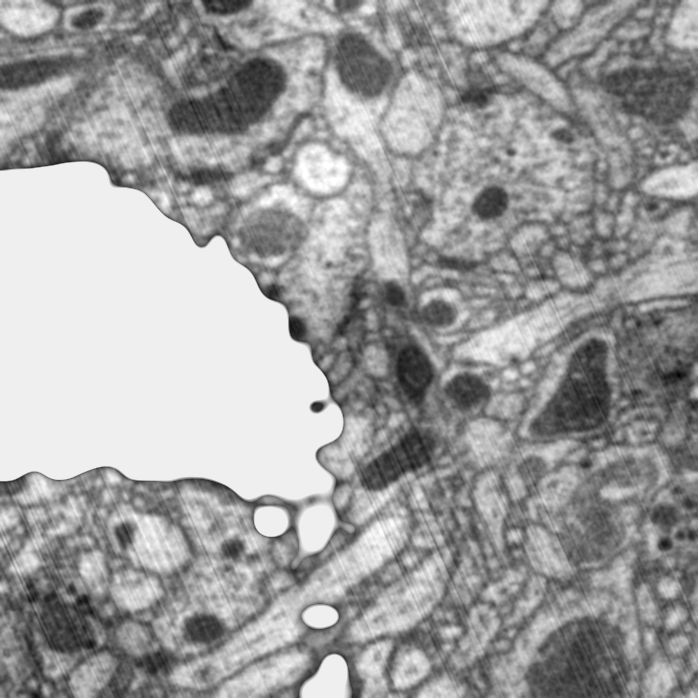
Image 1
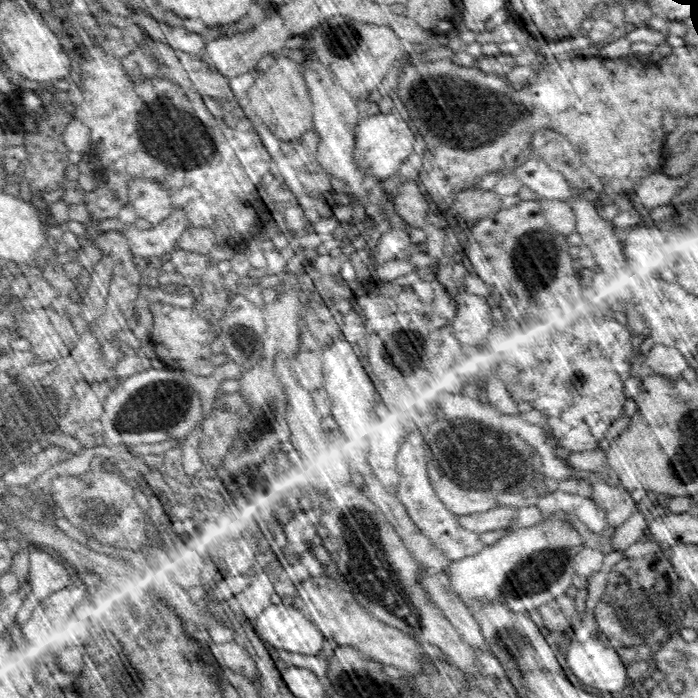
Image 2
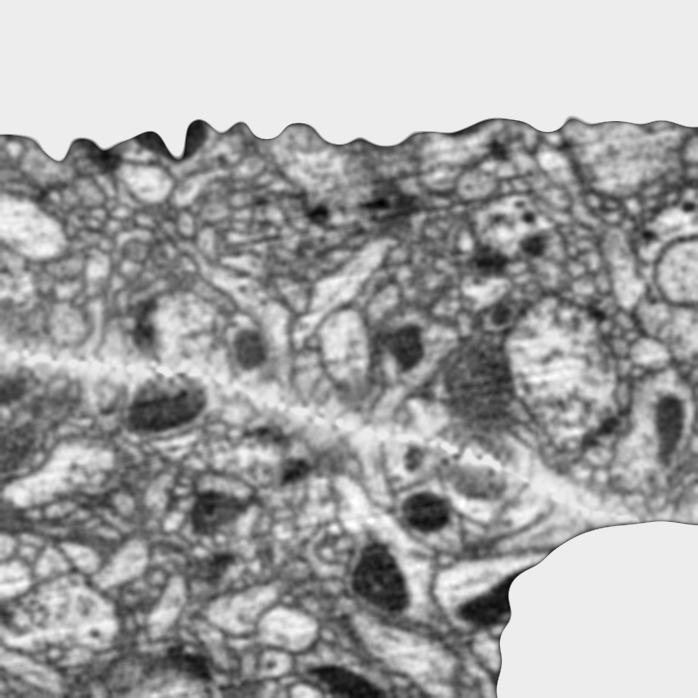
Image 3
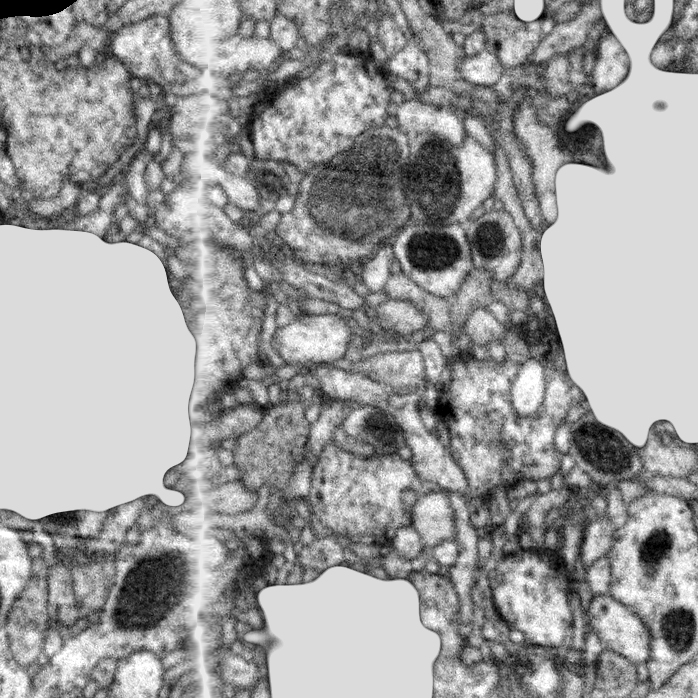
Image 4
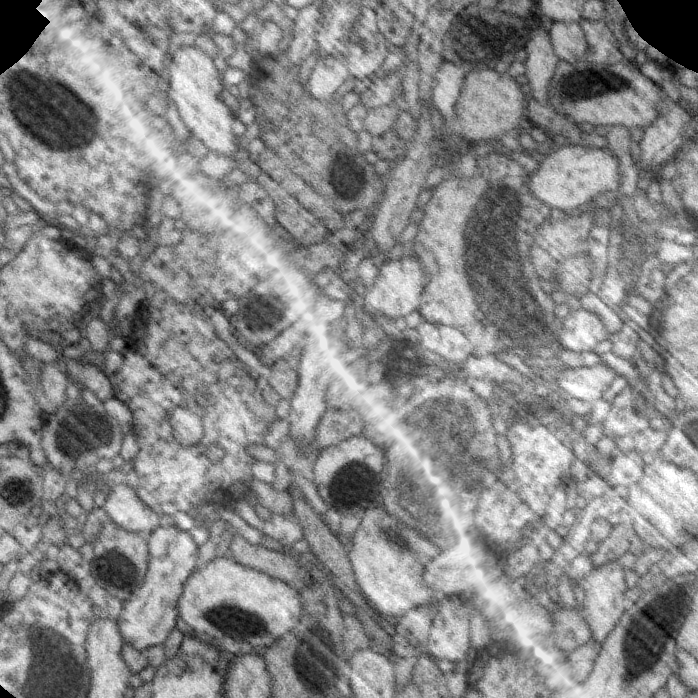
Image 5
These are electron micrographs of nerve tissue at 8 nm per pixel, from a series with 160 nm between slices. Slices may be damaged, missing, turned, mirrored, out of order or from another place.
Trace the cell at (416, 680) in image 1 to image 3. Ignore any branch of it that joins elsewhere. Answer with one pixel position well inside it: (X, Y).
(309, 697)

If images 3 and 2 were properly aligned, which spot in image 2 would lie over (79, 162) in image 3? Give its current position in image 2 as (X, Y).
(82, 169)

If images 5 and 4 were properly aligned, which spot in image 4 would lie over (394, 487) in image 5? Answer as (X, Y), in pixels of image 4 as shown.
(404, 214)

